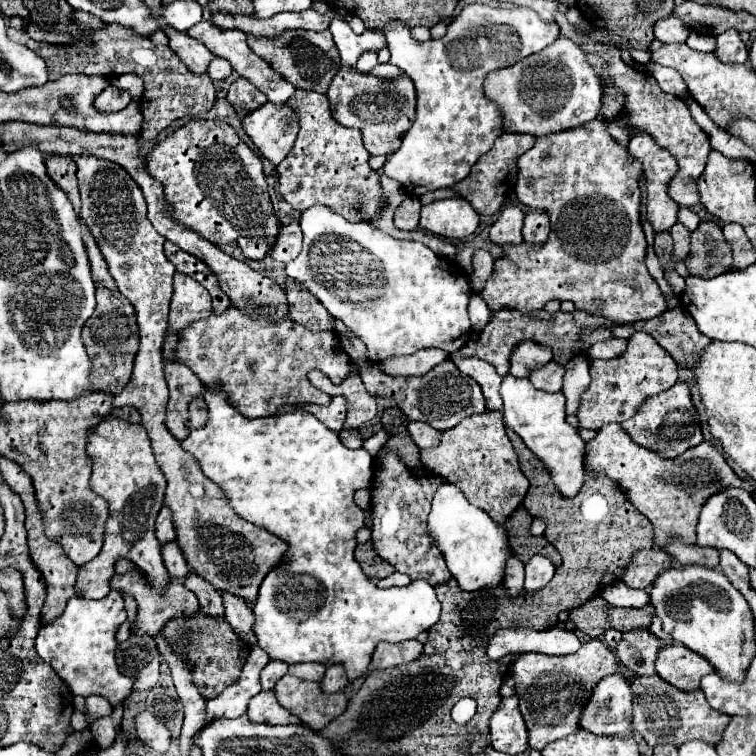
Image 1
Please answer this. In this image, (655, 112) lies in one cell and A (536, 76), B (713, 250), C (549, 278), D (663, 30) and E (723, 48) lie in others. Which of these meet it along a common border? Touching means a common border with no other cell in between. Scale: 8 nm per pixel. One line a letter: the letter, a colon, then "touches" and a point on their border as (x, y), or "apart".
A: touches (593, 69)
B: apart
C: touches (613, 138)
D: apart
E: apart

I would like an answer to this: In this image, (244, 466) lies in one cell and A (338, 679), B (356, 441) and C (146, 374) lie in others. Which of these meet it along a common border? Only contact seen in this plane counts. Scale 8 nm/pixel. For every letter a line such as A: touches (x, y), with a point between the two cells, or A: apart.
A: touches (342, 666)
B: touches (347, 446)
C: touches (238, 515)

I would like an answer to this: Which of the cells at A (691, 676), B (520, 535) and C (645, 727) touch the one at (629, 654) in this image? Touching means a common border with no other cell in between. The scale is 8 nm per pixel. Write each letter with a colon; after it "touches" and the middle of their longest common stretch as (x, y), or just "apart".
A: touches (655, 658)
B: apart
C: touches (643, 674)

